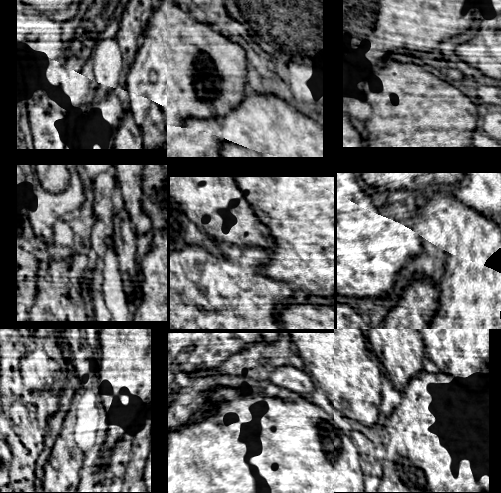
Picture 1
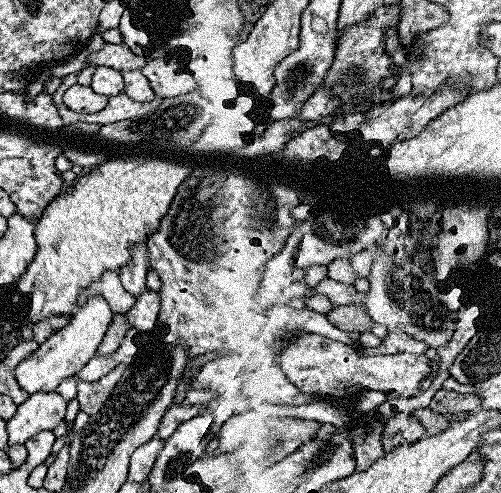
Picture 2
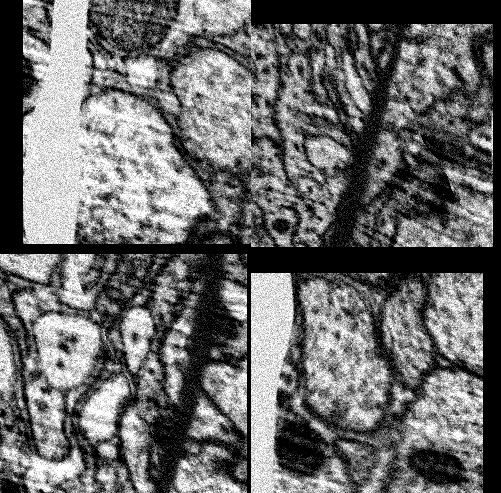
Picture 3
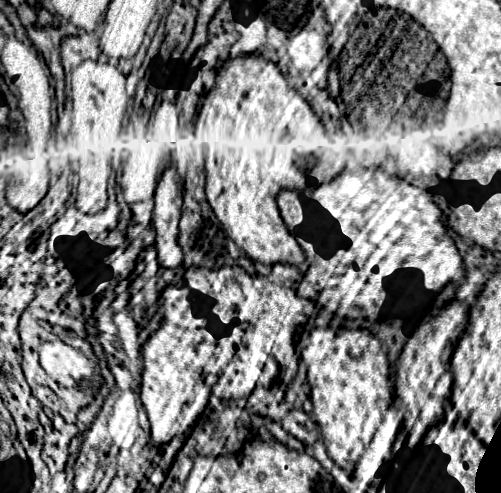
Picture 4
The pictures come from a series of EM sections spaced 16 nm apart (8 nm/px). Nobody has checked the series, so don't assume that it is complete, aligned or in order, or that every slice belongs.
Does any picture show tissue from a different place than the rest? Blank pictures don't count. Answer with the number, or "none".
2

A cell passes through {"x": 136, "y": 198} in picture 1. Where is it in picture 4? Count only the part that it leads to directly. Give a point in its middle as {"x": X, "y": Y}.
{"x": 169, "y": 192}

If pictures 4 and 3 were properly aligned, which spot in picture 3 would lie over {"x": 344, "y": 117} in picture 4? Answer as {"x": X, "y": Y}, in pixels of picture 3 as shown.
{"x": 99, "y": 38}

